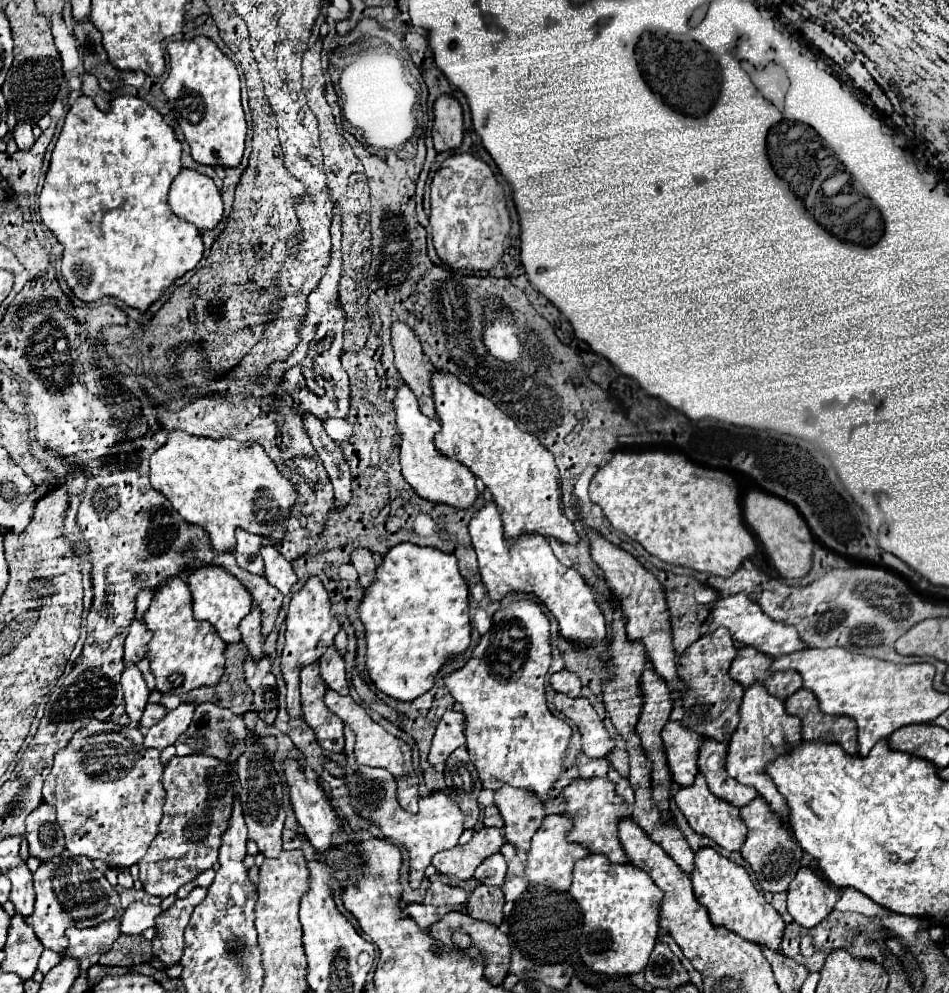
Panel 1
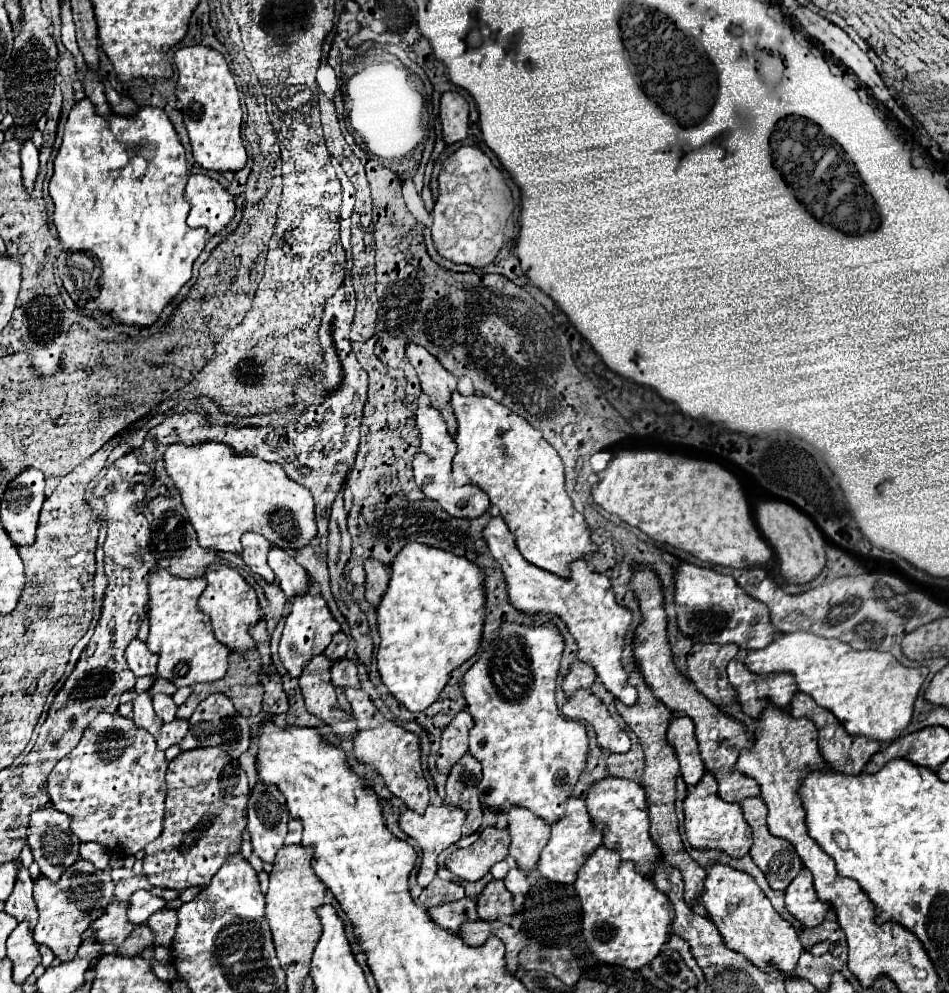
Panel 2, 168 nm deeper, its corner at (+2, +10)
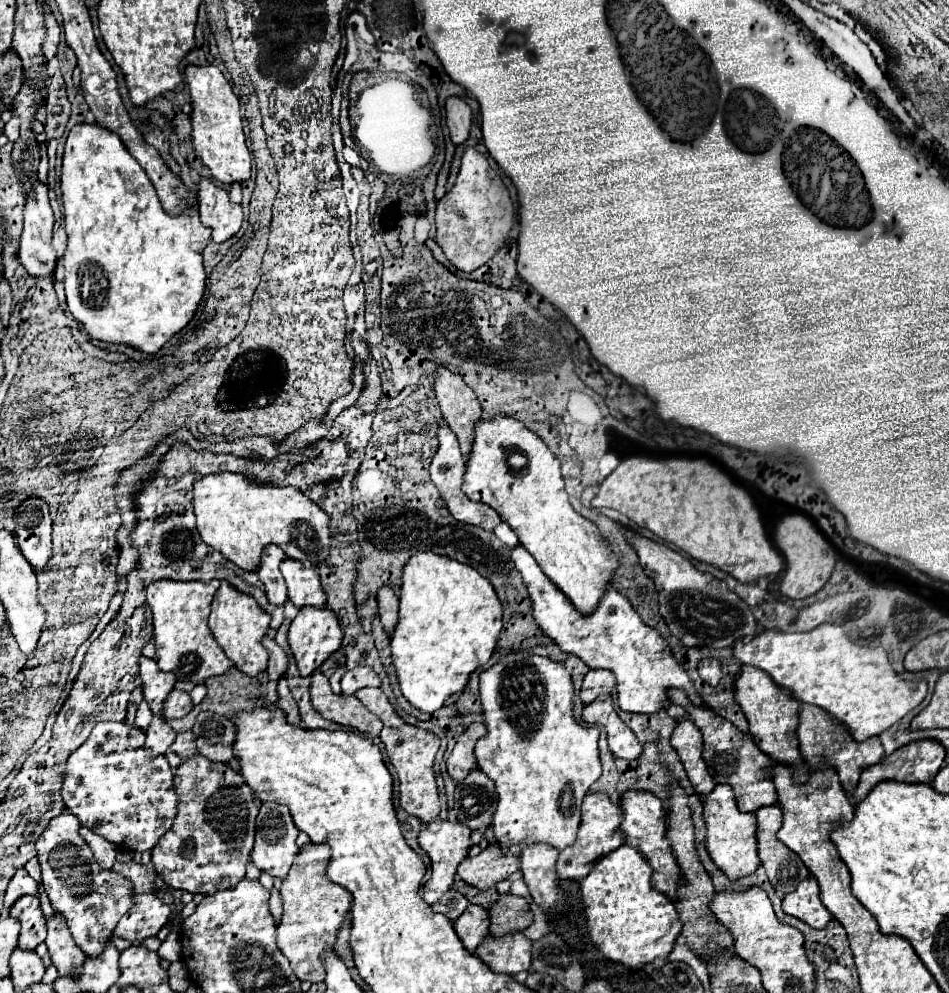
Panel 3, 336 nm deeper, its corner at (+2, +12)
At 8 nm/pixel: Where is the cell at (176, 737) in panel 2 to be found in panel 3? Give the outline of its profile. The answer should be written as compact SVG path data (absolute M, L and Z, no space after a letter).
M188 731L188 733L178 733L178 737L176 737L176 741L172 743L172 747L170 747L178 757L182 757L182 759L188 759L188 757L194 757L194 755L198 755L198 749L196 749L196 739L192 737L192 733Z

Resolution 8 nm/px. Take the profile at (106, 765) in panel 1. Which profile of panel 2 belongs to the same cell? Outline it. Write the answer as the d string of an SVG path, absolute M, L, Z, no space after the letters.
M100 713L90 727L86 727L80 743L56 763L48 775L48 795L54 809L72 817L70 829L84 843L94 841L104 845L112 853L136 855L148 843L152 843L162 831L164 799L166 799L166 769L168 761L164 751L156 749L156 741L144 727L136 727L130 717Z

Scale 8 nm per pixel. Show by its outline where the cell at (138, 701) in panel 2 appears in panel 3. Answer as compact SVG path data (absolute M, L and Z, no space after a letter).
M154 715L152 723L146 731L146 745L148 745L148 749L152 749L152 757L166 755L172 745L172 739L176 739L176 731L162 717Z

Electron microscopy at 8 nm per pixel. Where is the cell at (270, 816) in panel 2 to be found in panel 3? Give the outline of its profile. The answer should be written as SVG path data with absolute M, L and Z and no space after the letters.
M264 803L260 807L260 813L256 817L256 845L252 849L252 863L260 869L266 871L268 875L276 879L284 879L294 865L294 857L298 855L298 829L290 817L288 807L278 805L278 803Z

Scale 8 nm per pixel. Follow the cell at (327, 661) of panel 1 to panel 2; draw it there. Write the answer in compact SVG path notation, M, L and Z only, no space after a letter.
M338 659L332 663L330 667L330 675L332 675L332 683L336 687L358 687L358 669L354 665L354 661L346 661L346 659Z

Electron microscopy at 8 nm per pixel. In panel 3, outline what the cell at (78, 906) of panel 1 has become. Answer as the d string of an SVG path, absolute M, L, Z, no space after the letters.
M54 915L48 919L48 953L52 959L52 965L58 969L62 977L76 977L80 975L80 967L86 961L86 955L80 951L80 947L72 941L68 927L64 925L64 917Z

